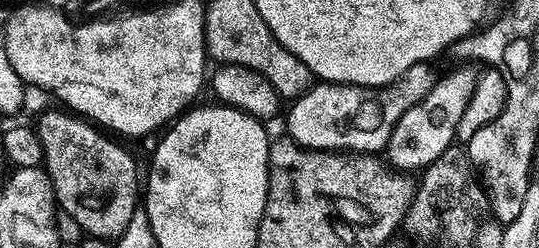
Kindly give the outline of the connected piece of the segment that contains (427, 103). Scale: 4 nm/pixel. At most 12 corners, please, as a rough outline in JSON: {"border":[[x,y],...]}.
{"border":[[456,69],[394,127],[397,170],[423,171],[456,141],[477,70]]}

